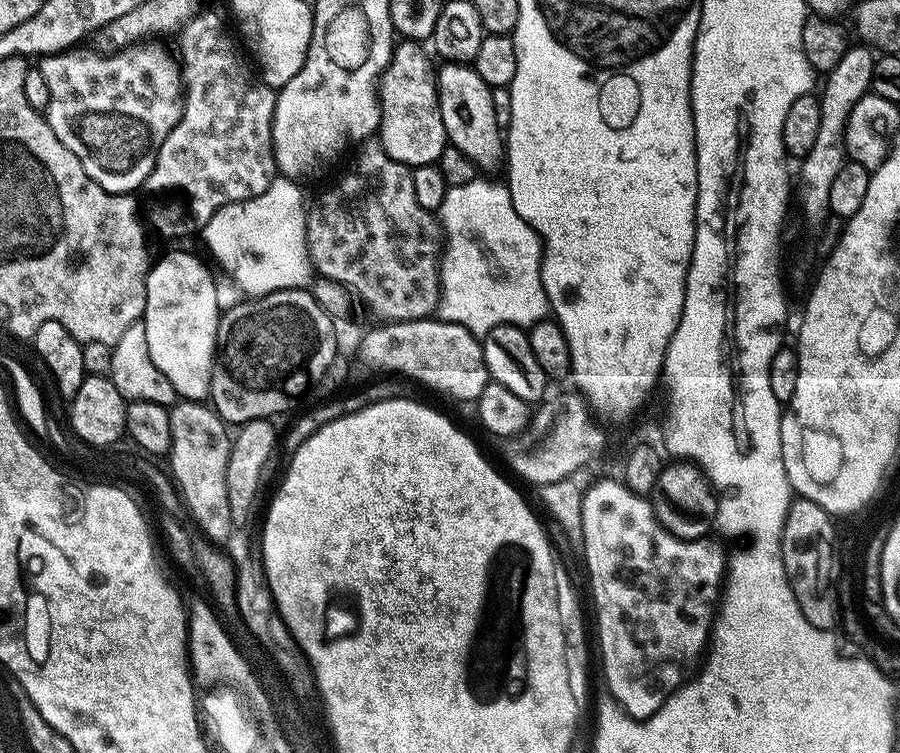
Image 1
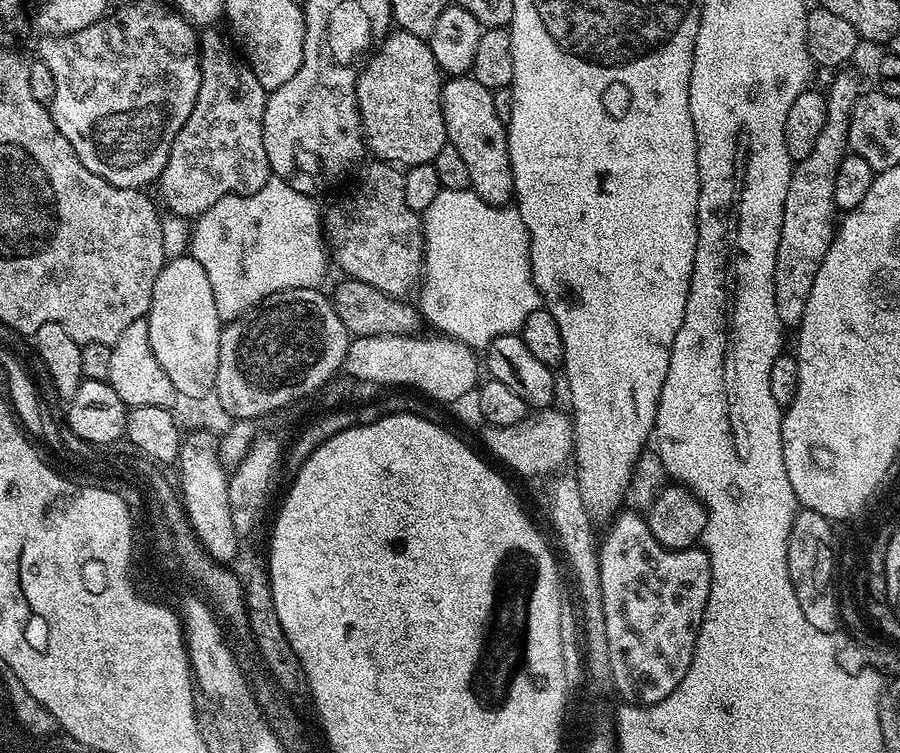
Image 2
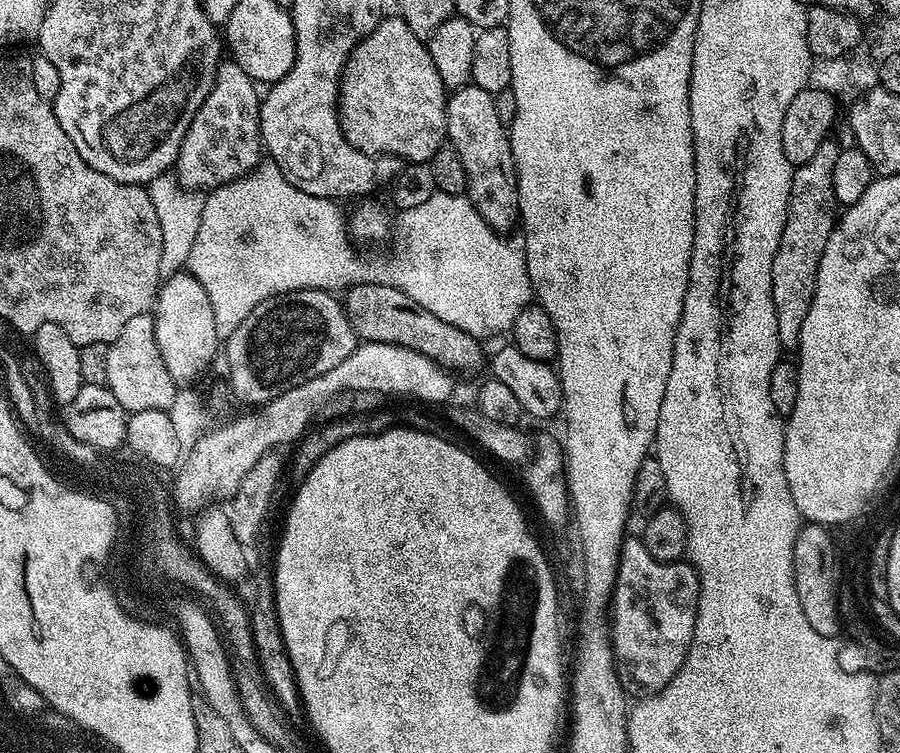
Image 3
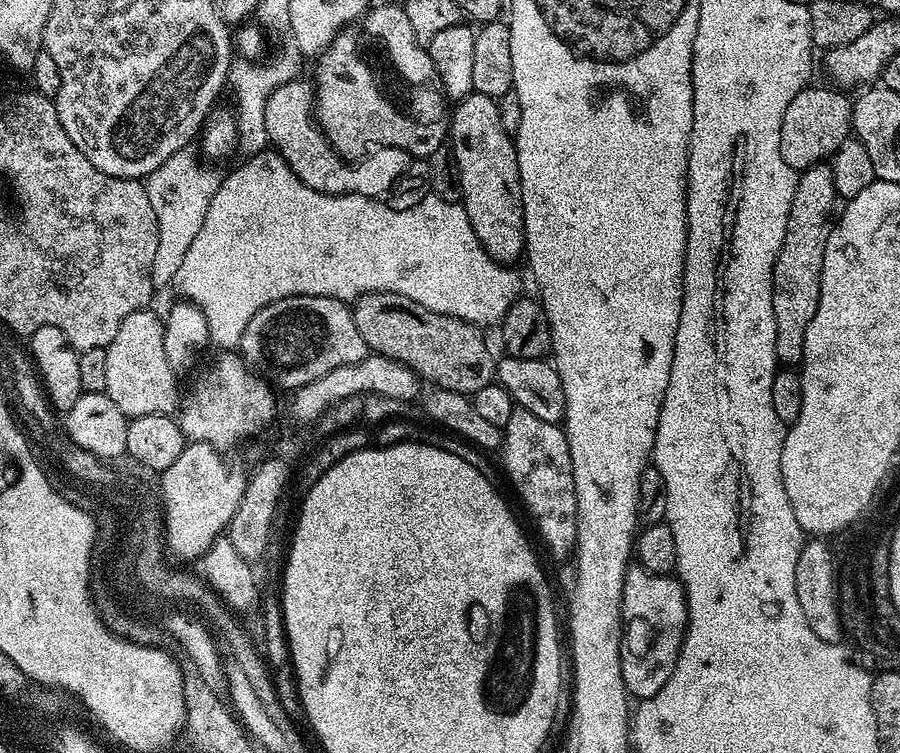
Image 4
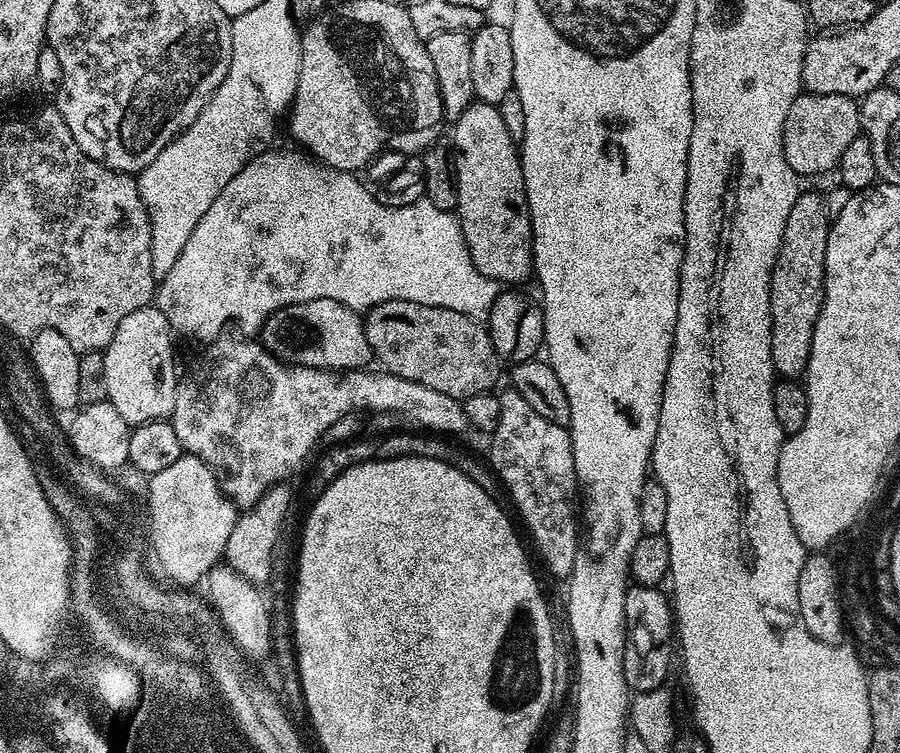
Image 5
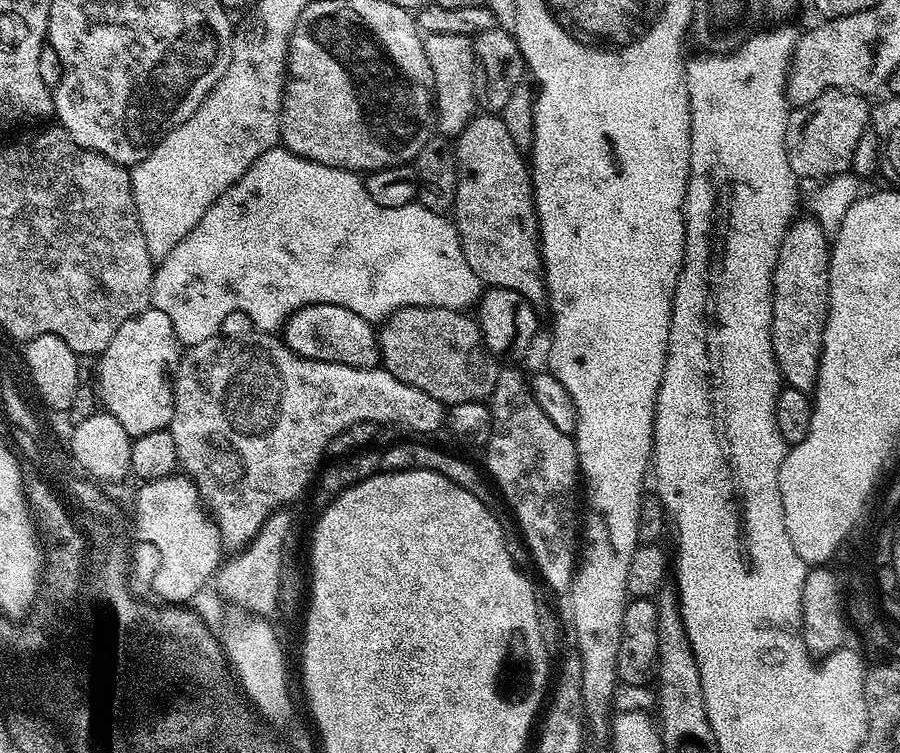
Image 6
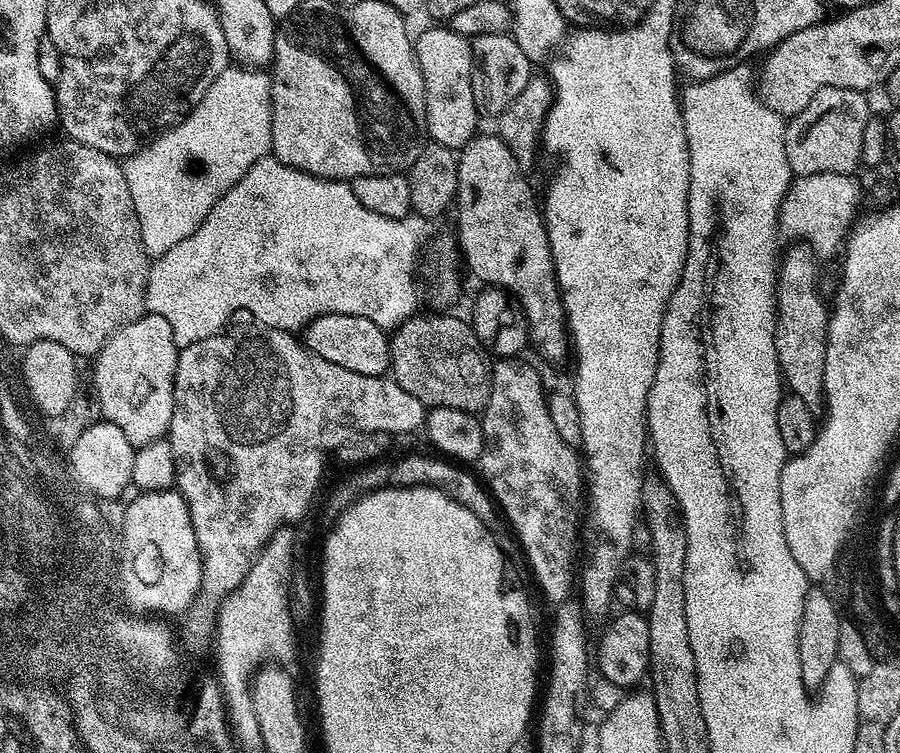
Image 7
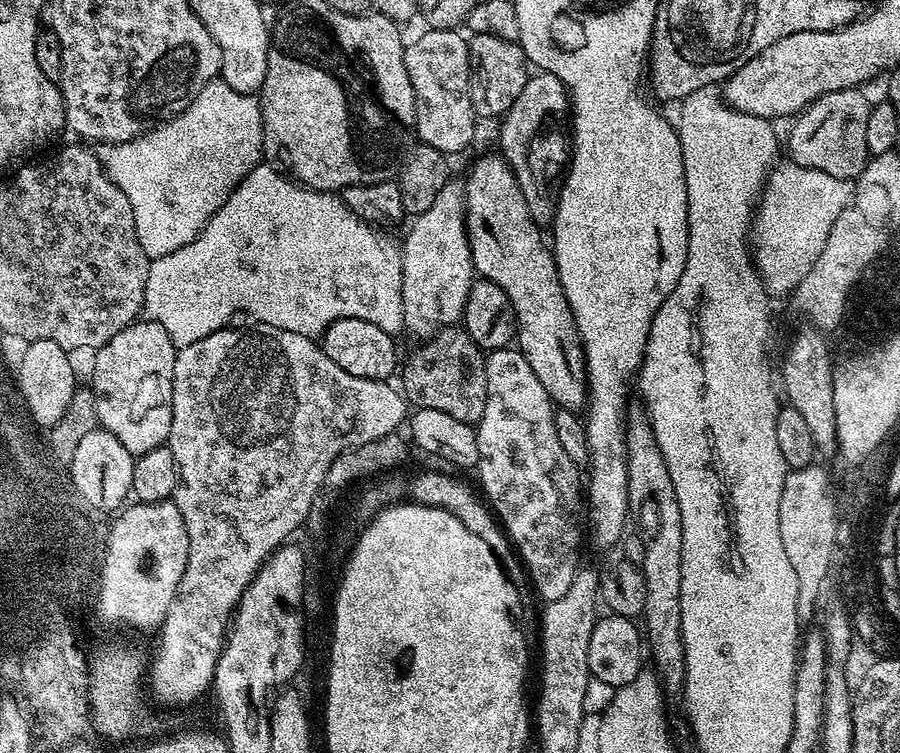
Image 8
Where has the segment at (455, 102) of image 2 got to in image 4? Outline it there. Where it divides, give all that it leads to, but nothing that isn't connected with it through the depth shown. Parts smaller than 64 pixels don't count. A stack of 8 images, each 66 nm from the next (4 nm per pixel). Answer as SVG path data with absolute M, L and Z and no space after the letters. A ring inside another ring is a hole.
M473 92L451 109L450 147L460 171L462 203L478 242L500 263L511 265L525 255L522 186L516 146L502 126L500 105L493 97Z

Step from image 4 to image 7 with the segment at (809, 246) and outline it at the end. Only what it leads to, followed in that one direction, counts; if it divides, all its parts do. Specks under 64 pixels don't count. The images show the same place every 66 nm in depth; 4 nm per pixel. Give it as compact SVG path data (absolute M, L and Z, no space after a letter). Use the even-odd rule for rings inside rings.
M796 242L791 245L793 248L783 249L782 255L778 260L778 275L776 277L776 333L774 334L774 346L776 347L776 353L778 354L778 366L780 367L780 375L783 383L788 384L790 387L791 395L802 398L802 402L811 404L813 406L819 405L824 399L824 367L826 366L826 342L825 336L828 334L828 317L830 315L829 305L824 305L824 300L820 297L820 288L816 283L820 280L820 268L816 265L818 260L817 253L813 252L811 247L804 242Z

